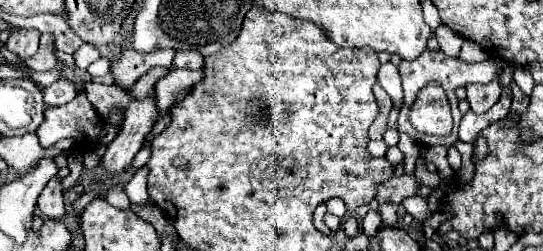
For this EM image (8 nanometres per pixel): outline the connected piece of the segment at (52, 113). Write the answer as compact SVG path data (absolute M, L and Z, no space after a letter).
M80 95L62 107L48 107L44 113L44 123L36 131L42 147L52 147L56 141L72 137L76 139L76 147L90 149L102 129L102 119L88 103L86 95Z

